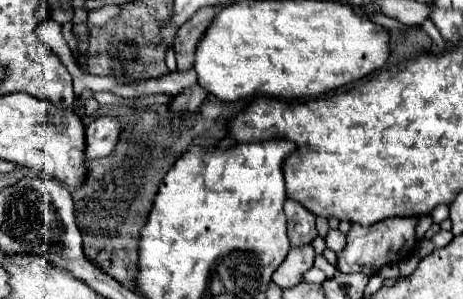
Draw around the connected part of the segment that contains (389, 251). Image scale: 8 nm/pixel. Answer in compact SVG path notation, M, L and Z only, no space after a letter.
M391 217L391 219L383 219L375 225L369 227L361 227L361 225L351 225L351 231L347 233L347 247L337 255L337 269L341 273L355 273L361 271L367 277L373 277L375 271L379 271L379 267L387 265L387 263L401 263L405 259L409 259L415 253L415 225L417 225L417 217Z

